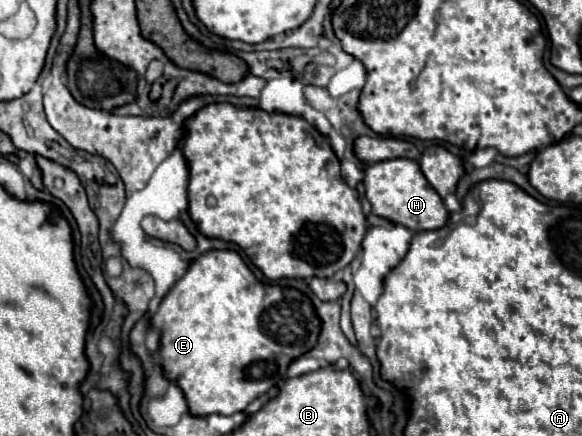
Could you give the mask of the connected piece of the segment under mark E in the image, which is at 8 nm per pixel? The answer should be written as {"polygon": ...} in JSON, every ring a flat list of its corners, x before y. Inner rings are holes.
{"polygon":[[208,251,194,259,184,277,166,293,150,319,150,327,160,331,164,377,182,389,190,415,206,417,212,413,232,415,244,411,250,401,264,395,276,379,284,375,292,359,316,345,320,319,306,295,294,289,260,283,236,251]]}

